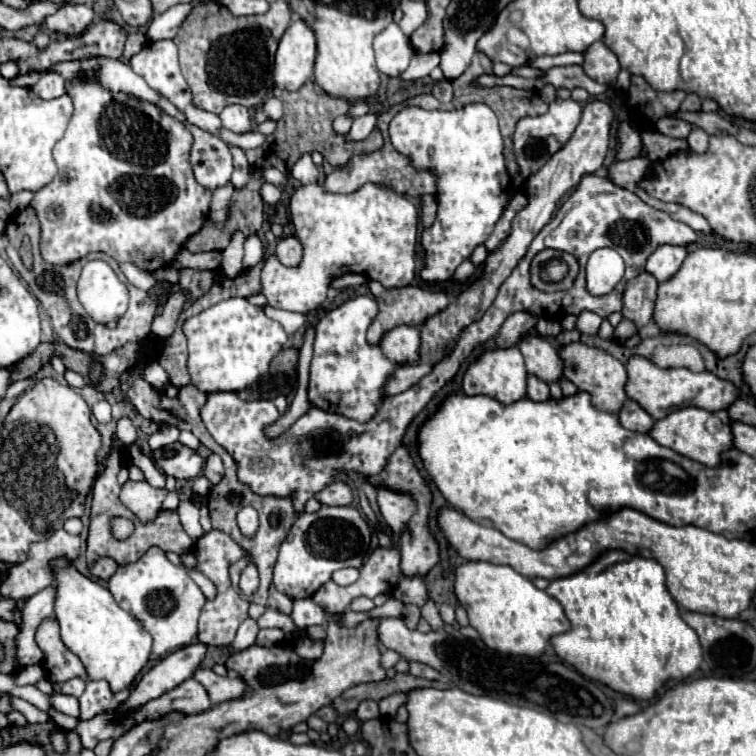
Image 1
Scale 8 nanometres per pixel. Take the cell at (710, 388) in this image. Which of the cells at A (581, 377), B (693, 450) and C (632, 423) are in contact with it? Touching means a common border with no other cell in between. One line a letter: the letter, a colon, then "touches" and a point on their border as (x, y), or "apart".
A: touches (625, 382)
B: touches (691, 406)
C: touches (642, 408)

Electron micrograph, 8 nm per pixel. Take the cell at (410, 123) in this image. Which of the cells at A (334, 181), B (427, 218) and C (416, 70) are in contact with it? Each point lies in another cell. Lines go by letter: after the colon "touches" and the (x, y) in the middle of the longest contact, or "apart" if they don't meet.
A: touches (406, 154)
B: touches (435, 216)
C: apart

